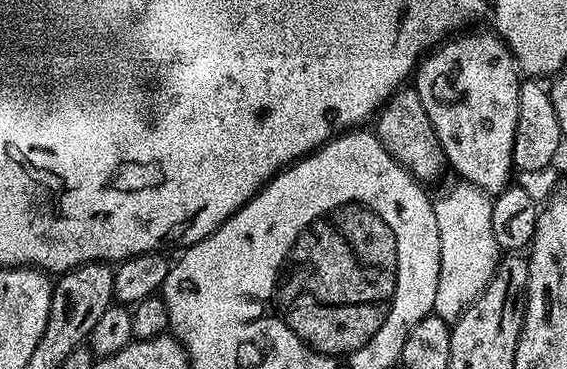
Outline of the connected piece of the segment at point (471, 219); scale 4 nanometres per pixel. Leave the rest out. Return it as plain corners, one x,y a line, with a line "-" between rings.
456,181
449,191
435,196
432,208
438,221
440,268
438,293
434,293
432,314
442,317
449,325
484,292
500,265
502,252
494,237
492,224
493,196
463,181

